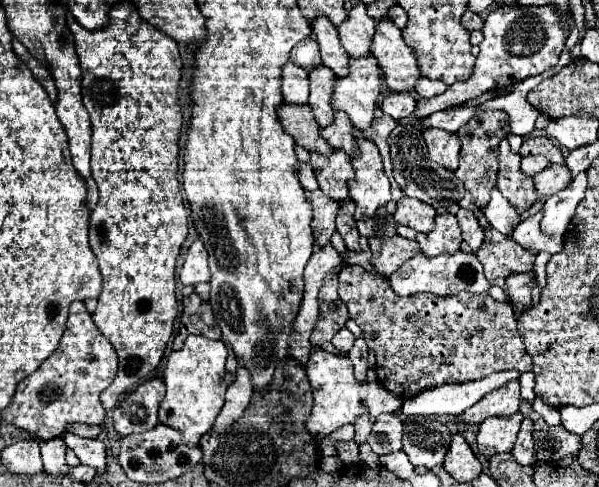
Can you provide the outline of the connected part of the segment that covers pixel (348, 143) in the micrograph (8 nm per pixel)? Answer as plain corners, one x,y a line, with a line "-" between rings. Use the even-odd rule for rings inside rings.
334,112
334,122
326,128
320,128
320,136
336,150
344,150
350,158
358,154
358,144
352,136
352,122
344,112

